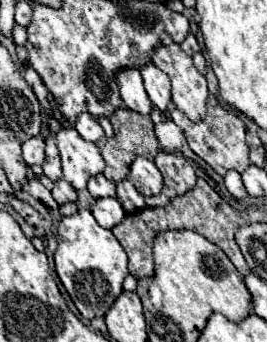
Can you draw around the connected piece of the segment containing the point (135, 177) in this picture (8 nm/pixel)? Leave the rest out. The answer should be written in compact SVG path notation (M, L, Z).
M146 157L134 159L130 167L130 181L144 197L152 197L162 191L162 175L154 161L148 161Z

